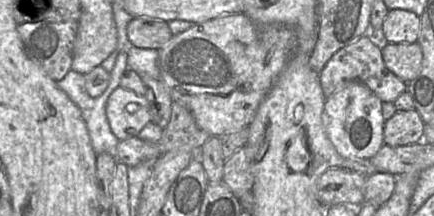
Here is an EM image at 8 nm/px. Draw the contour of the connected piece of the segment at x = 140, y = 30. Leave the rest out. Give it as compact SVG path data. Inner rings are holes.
M138 17L129 22L127 36L130 46L160 50L173 35L166 21Z

